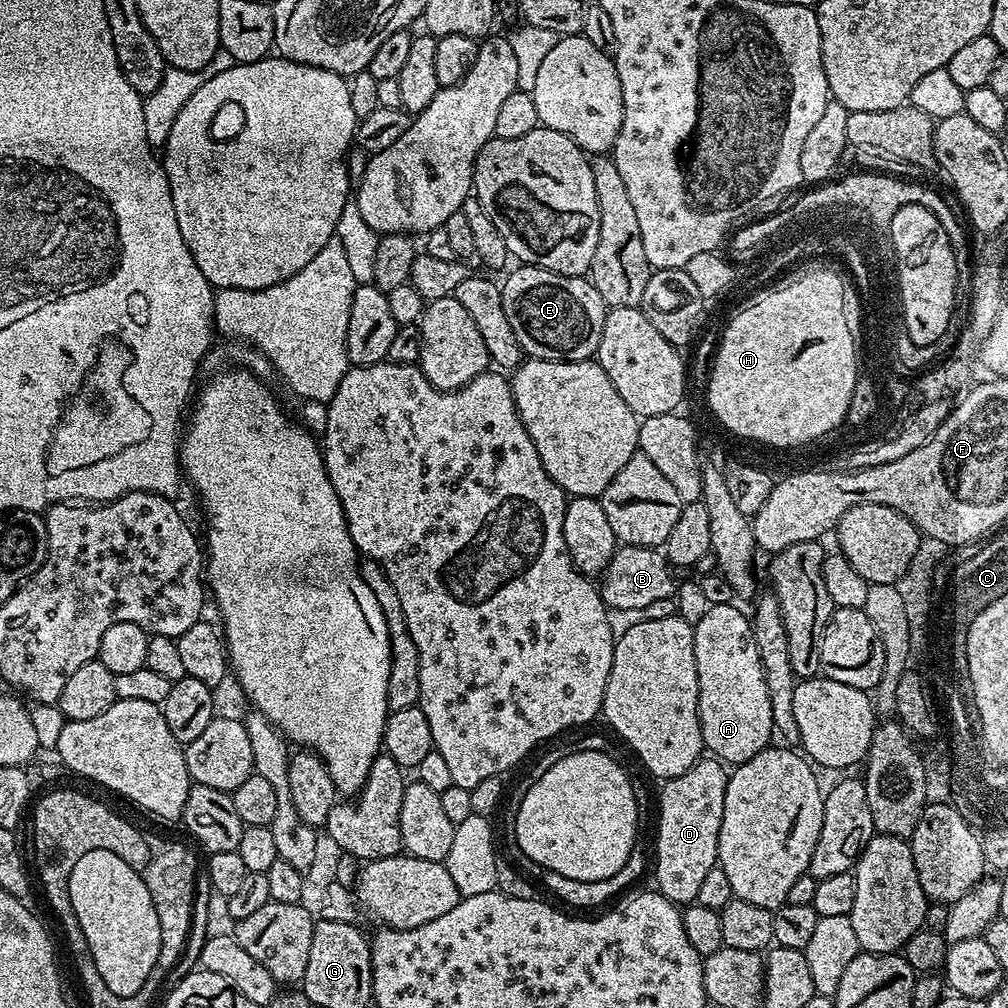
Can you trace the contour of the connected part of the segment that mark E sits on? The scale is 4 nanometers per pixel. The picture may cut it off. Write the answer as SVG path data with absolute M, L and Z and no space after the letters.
M535 266L514 268L500 284L500 297L502 310L506 310L506 322L510 322L510 330L514 330L514 338L518 338L525 357L534 360L592 360L602 342L602 326L610 309L602 302L602 294L598 294L591 279L563 276Z

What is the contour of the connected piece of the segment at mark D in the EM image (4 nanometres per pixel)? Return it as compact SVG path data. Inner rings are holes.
M701 758L686 774L678 774L673 780L663 781L660 792L660 825L656 828L656 884L655 891L661 892L672 904L687 906L695 901L706 874L717 867L718 834L722 826L722 810L726 798L729 769L716 758Z

